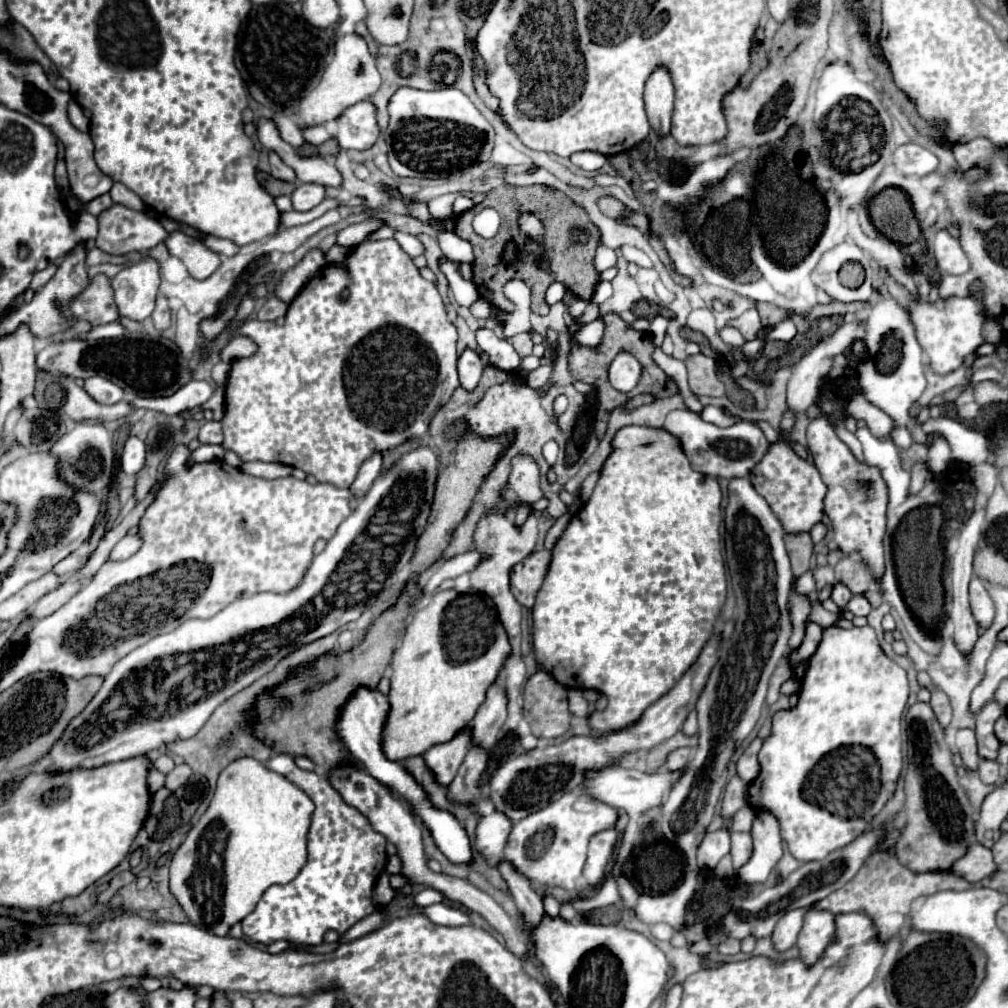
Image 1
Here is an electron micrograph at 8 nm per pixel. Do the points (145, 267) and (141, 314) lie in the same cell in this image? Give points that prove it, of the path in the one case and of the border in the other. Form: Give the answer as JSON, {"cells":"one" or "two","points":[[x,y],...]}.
{"cells":"one","points":[[145,289],[138,311]]}

